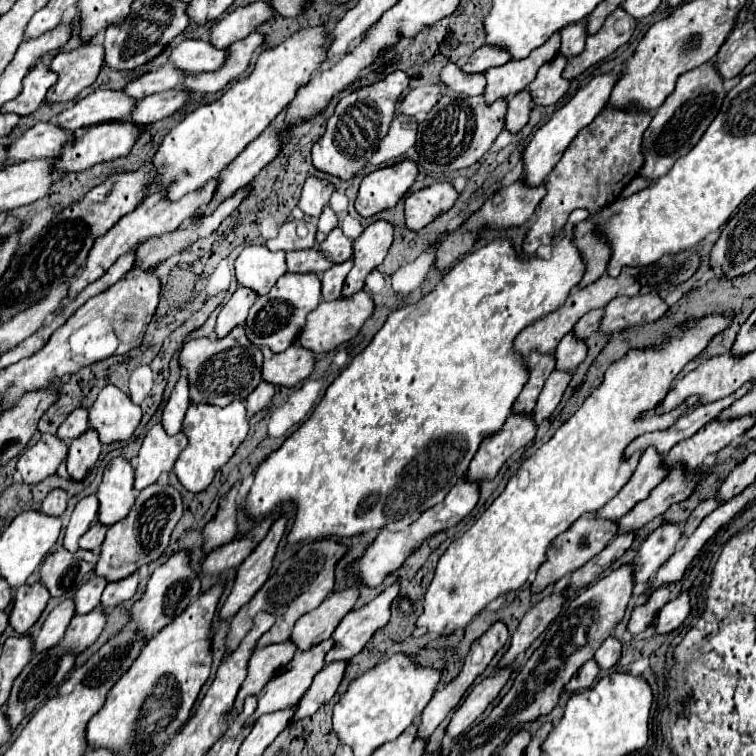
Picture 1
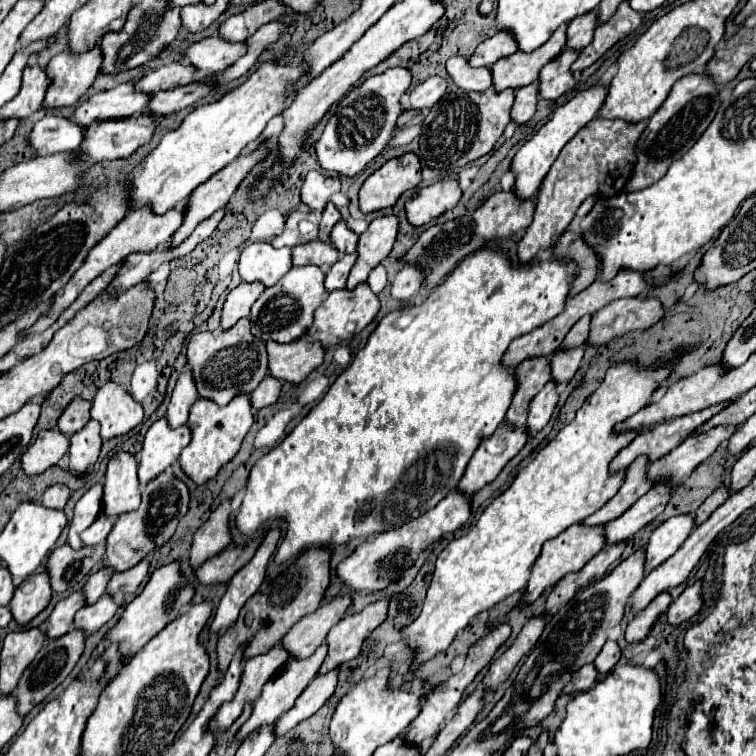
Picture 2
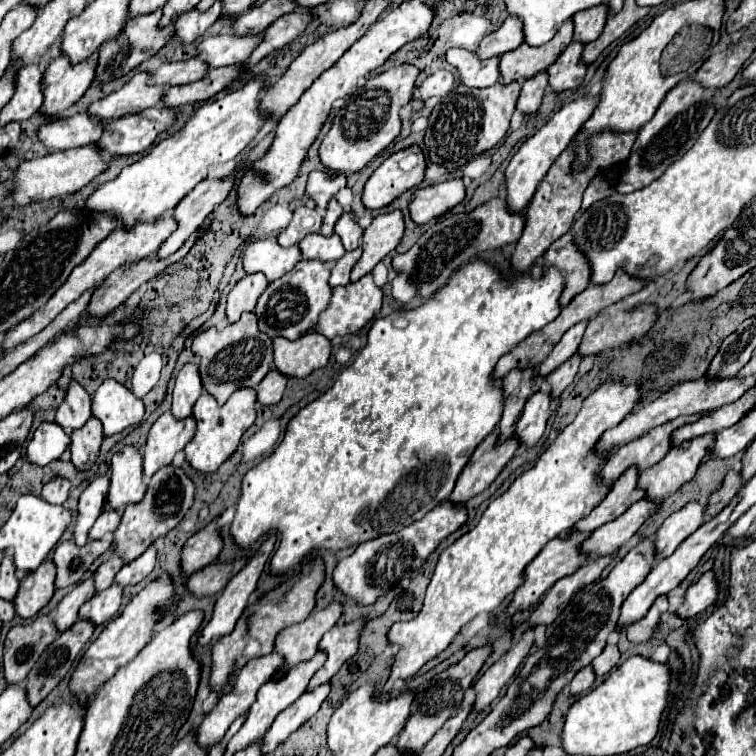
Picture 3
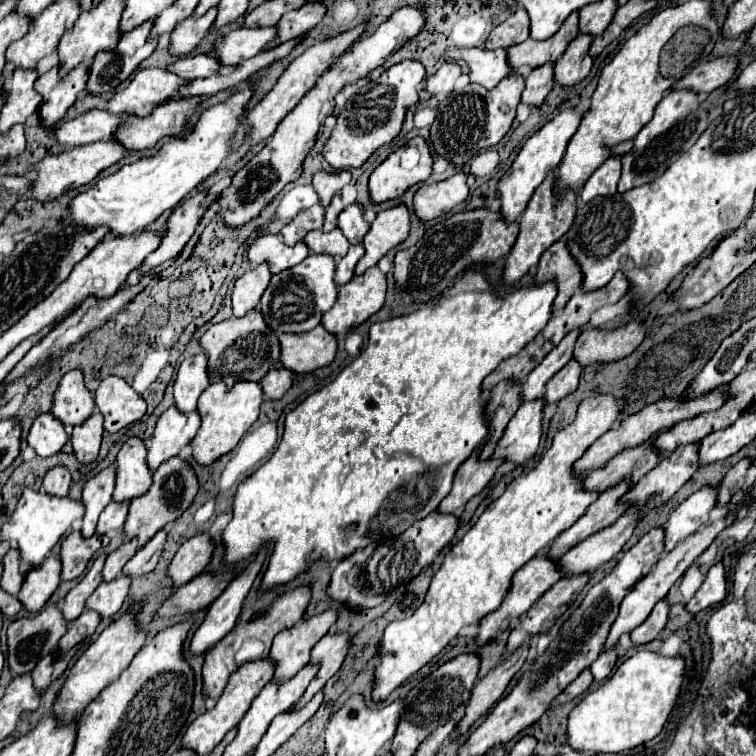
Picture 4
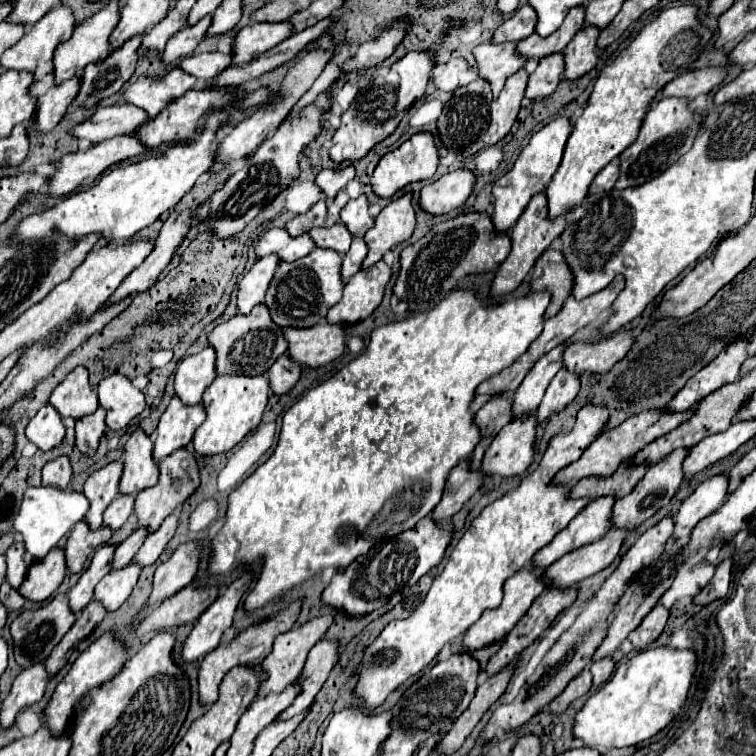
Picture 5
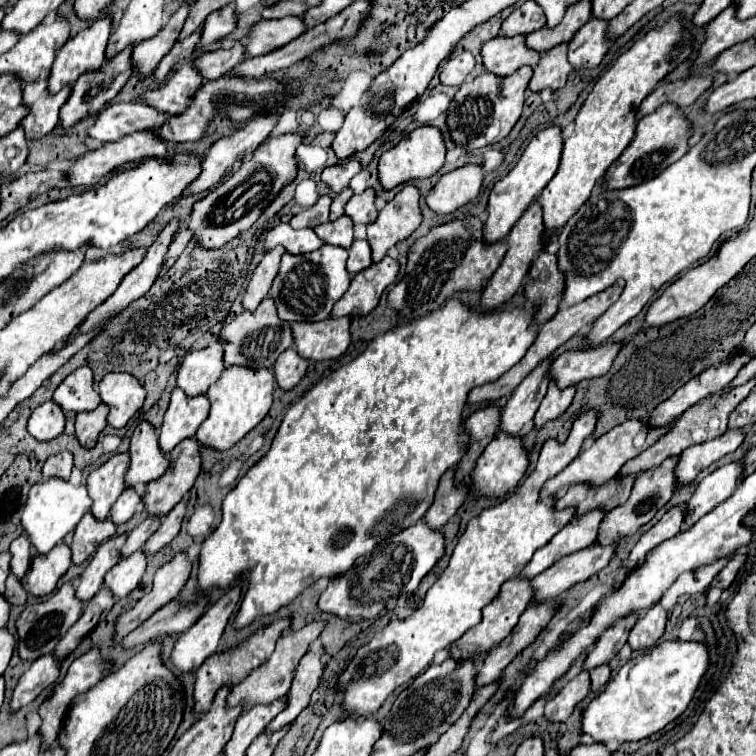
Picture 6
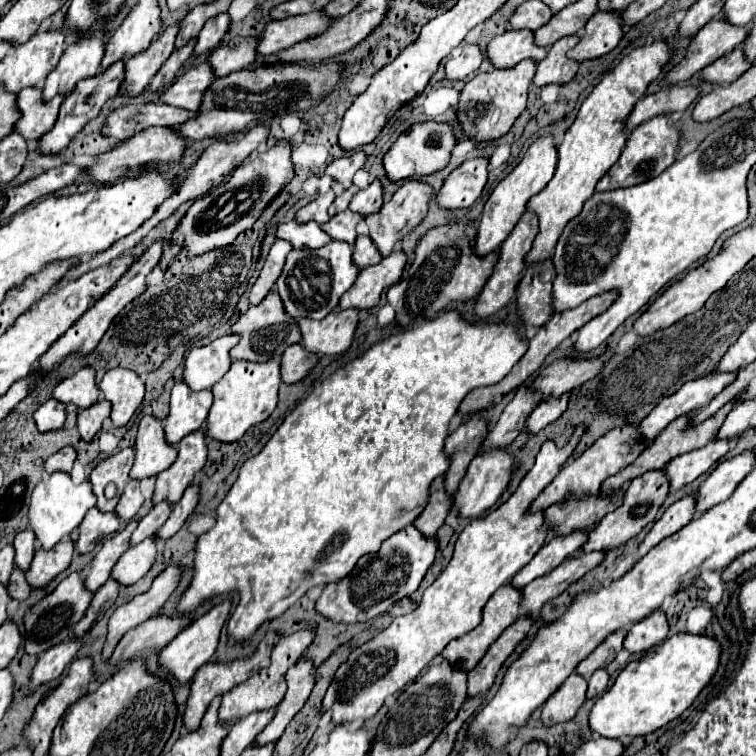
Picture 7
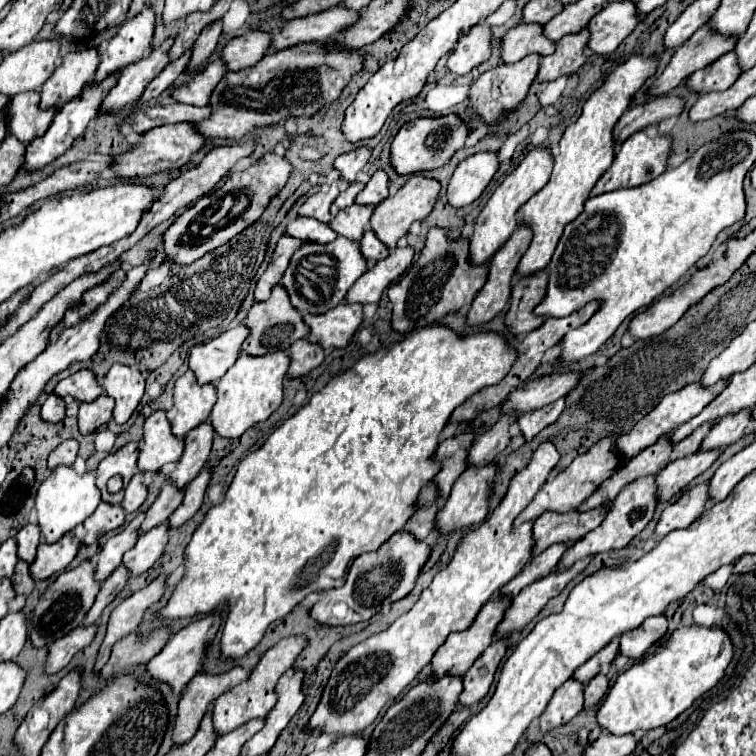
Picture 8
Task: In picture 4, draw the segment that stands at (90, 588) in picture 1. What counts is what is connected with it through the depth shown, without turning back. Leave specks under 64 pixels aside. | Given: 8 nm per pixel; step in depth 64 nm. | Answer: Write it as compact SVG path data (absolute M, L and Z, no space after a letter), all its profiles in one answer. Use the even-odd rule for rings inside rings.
M124 542L118 550L114 550L114 552L108 556L106 566L104 566L104 570L102 570L104 580L114 580L114 578L122 572L124 564L136 554L136 550L138 550L136 542Z

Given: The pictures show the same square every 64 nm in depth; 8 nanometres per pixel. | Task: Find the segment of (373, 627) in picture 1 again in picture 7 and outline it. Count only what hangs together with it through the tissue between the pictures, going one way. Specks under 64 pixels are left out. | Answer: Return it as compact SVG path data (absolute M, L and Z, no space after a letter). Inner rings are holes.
M300 660L286 672L286 686L288 686L286 696L276 706L276 714L274 714L272 722L256 736L252 746L266 746L282 736L288 722L296 716L296 712L300 712L306 698L310 696L310 690L314 686L312 670L314 670L314 666L310 660Z

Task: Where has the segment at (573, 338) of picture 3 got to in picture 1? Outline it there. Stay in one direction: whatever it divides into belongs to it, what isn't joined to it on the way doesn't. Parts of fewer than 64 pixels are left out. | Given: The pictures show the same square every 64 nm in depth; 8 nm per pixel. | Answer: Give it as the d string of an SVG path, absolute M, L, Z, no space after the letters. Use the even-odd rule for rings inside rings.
M592 310L592 312L584 314L584 316L576 322L576 326L574 326L574 330L572 330L574 338L576 338L576 340L586 340L592 332L596 332L596 330L598 330L598 320L600 320L600 316L602 316L602 310Z

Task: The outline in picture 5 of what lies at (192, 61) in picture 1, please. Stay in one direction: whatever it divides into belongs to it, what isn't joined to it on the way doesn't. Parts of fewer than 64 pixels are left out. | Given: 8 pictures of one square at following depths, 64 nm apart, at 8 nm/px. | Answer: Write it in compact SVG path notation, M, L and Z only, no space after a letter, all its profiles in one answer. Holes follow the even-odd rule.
M254 22L244 26L238 36L234 38L234 64L244 64L264 52L268 52L272 46L278 46L284 42L284 38L290 38L292 22Z

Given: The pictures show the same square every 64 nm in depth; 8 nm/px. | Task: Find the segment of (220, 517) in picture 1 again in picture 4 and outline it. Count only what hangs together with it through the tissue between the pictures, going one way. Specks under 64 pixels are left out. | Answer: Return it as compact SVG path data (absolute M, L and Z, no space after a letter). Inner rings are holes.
M198 534L186 540L178 548L166 570L166 576L172 580L172 588L174 590L180 588L182 584L190 582L200 572L204 572L206 564L210 562L210 554L212 554L212 542L208 534Z

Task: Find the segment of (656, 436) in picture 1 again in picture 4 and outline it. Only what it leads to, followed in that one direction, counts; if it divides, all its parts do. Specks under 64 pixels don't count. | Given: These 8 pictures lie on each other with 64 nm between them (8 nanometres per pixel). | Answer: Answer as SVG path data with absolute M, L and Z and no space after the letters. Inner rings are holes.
M654 438L644 442L642 446L622 450L616 458L612 458L604 468L590 472L584 478L584 490L586 492L604 492L620 480L628 480L630 488L658 464L658 452L652 448Z

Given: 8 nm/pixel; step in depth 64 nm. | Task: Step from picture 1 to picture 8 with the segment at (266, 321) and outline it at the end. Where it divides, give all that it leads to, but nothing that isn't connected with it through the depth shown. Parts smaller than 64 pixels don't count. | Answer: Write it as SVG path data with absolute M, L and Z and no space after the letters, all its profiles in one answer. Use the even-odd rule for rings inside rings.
M336 238L328 244L306 242L290 260L290 266L282 278L282 286L288 290L292 306L302 314L320 314L340 304L350 286L370 268L370 262L360 254L360 242L348 238Z

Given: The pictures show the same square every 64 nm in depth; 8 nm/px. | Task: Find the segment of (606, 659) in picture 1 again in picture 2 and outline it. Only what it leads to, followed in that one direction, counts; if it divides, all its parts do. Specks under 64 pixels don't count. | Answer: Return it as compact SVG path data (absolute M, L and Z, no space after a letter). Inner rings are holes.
M608 640L608 642L604 644L604 648L602 648L602 652L596 656L594 666L596 666L596 670L598 670L600 674L608 674L608 672L618 664L620 656L622 656L622 654L620 654L618 644L612 642L612 640Z

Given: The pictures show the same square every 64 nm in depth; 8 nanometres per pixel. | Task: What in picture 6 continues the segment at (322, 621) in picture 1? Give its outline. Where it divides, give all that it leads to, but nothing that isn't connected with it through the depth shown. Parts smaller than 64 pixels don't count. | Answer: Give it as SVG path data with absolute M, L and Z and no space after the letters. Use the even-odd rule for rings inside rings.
M312 622L312 624L306 624L302 630L284 632L284 634L278 638L278 642L276 642L276 650L274 650L274 654L270 656L270 660L268 660L264 666L256 668L244 682L236 684L236 686L230 690L230 694L228 694L228 704L226 704L226 706L230 706L230 708L244 706L244 708L246 708L248 704L250 704L250 706L254 706L254 704L272 704L274 700L284 698L284 696L288 694L288 690L290 690L290 682L292 682L292 672L294 672L294 668L298 666L300 658L308 652L308 646L320 636L322 628L324 628L324 622Z

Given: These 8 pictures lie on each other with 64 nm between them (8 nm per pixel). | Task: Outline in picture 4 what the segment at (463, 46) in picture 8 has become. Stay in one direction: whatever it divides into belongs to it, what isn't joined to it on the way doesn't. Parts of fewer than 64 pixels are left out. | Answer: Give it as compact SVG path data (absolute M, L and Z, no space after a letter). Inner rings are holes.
M448 62L444 64L434 76L430 76L424 84L424 88L430 92L430 94L442 94L442 96L448 96L452 90L454 90L454 82L456 78L462 74L462 68L456 64L456 62Z

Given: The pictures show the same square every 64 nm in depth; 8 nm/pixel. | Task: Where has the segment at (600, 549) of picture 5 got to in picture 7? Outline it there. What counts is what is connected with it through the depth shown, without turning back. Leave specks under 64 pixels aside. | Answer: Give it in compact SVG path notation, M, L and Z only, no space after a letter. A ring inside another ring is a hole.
M590 552L590 554L570 556L568 560L564 560L552 572L532 580L528 586L522 588L524 598L520 600L520 608L522 608L520 616L534 616L534 614L538 614L540 608L548 600L560 596L572 582L582 578L596 564L600 564L602 556L604 556L604 552Z

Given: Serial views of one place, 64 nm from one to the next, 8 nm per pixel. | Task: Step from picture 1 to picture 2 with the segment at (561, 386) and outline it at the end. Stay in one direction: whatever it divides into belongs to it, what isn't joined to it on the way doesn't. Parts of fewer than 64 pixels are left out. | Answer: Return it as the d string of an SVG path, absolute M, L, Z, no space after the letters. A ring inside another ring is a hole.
M550 380L530 402L530 410L528 410L528 420L526 420L526 430L528 434L536 434L540 432L548 422L550 416L554 412L554 406L558 402L558 392L556 392L556 384Z

